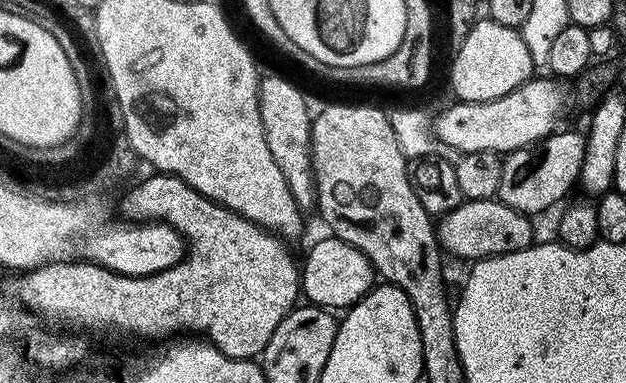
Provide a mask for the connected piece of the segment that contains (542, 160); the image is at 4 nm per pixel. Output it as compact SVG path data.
M556 131L534 145L504 154L497 199L528 215L546 209L555 201L565 199L569 187L579 180L586 143L586 136L582 132Z

